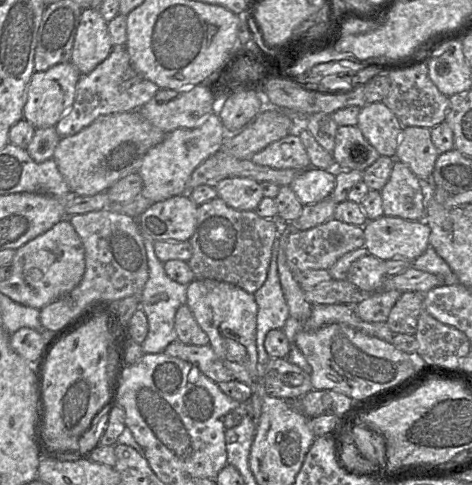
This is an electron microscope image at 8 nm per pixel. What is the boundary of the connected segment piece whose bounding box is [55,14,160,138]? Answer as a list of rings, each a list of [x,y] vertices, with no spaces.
[[[118,14],[107,23],[107,28],[113,48],[109,56],[92,72],[80,75],[73,105],[55,125],[61,138],[77,134],[100,116],[138,110],[160,89],[155,83],[140,76],[132,67],[125,47],[127,16]]]

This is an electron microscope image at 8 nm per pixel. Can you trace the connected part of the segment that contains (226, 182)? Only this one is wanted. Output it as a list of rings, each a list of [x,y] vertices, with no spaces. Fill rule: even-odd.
[[[247,177],[225,178],[217,183],[215,190],[228,206],[242,211],[254,210],[264,197],[259,183]]]

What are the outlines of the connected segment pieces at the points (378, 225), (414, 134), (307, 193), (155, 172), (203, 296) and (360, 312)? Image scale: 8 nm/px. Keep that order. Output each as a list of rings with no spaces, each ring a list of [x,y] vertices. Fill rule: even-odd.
[[[382,215],[369,220],[363,226],[364,247],[382,261],[401,259],[413,262],[421,256],[429,245],[430,228],[424,220],[407,220],[400,217]]]
[[[403,128],[394,158],[406,164],[424,184],[431,180],[438,155],[429,128]]]
[[[308,167],[301,171],[290,183],[300,203],[314,204],[329,197],[335,187],[336,169]]]
[[[217,113],[209,114],[194,128],[178,128],[166,133],[161,143],[147,151],[137,171],[143,181],[140,195],[156,203],[186,194],[192,172],[220,150],[226,137],[227,132]]]
[[[194,278],[187,285],[186,305],[207,334],[209,345],[235,380],[247,384],[252,394],[258,394],[261,398],[265,396],[265,366],[258,364],[256,347],[258,306],[254,295],[227,282]]]
[[[376,291],[362,296],[354,305],[356,315],[366,322],[386,322],[392,307],[399,297],[400,291]]]

